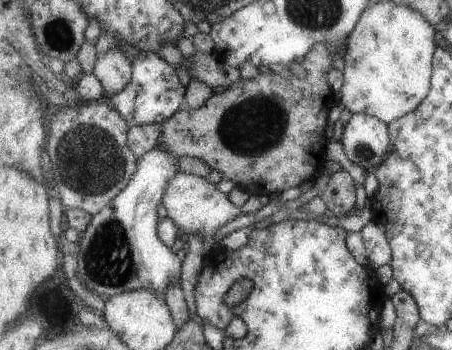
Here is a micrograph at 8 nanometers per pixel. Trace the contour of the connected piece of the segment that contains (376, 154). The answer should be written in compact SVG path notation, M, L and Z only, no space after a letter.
M354 113L344 127L345 152L368 174L377 173L394 151L390 125L369 113Z

